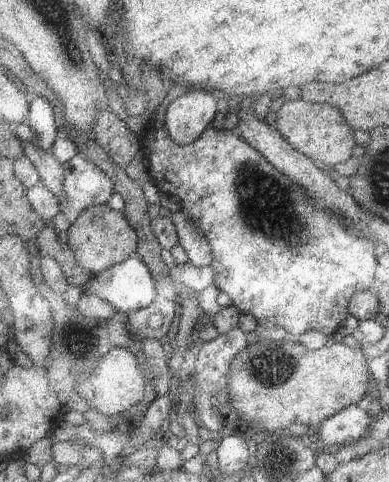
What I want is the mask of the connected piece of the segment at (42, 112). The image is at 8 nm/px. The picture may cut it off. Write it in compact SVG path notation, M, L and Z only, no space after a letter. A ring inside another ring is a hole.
M37 97L30 104L29 127L32 134L37 134L41 138L39 146L45 148L45 152L51 152L59 132L55 126L53 106L49 104L47 98Z

